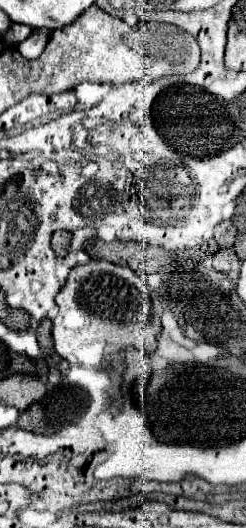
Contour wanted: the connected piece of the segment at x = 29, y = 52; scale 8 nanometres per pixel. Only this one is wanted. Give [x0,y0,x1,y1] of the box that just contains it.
[17,30,49,60]

